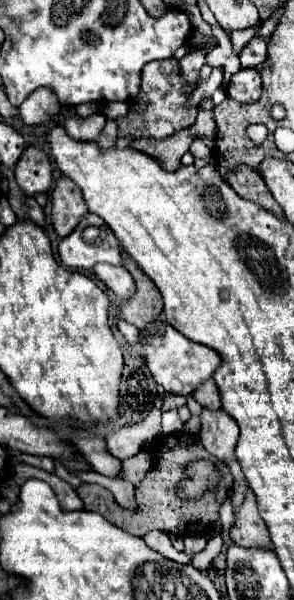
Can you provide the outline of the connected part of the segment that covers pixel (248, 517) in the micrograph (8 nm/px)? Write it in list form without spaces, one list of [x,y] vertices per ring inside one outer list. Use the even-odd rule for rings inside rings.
[[[251,489],[245,495],[245,503],[241,511],[235,515],[235,527],[231,529],[229,535],[237,545],[243,545],[247,549],[255,549],[255,547],[273,549],[269,539],[269,529],[257,511],[255,495],[251,493]]]

